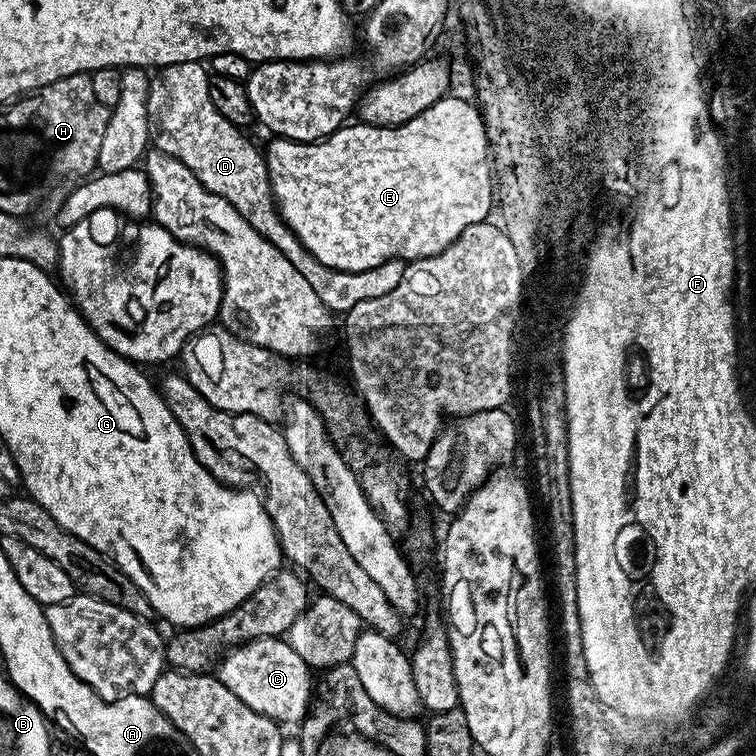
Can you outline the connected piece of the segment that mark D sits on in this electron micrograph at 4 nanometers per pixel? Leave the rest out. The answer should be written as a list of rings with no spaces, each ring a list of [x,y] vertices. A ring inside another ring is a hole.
[[[195,60],[166,66],[149,79],[148,126],[154,133],[155,151],[182,162],[207,192],[226,198],[226,202],[230,202],[230,206],[234,206],[234,210],[238,210],[238,214],[242,214],[242,218],[246,218],[266,242],[290,258],[294,270],[314,286],[314,294],[322,298],[333,314],[346,314],[358,306],[358,302],[366,302],[366,298],[382,298],[382,294],[390,294],[390,290],[402,282],[405,261],[387,260],[382,266],[374,266],[365,272],[339,272],[330,266],[322,266],[322,262],[306,250],[276,209],[264,152],[256,149],[240,133],[243,131],[237,125],[226,122],[226,118],[218,114],[214,102],[210,102],[209,75],[209,69]]]

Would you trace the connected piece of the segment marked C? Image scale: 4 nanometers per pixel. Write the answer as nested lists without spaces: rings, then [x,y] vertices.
[[[278,636],[251,640],[225,652],[214,675],[222,682],[222,686],[226,686],[226,690],[230,690],[230,694],[238,694],[240,701],[246,706],[250,706],[250,710],[263,716],[269,716],[271,720],[281,726],[299,725],[300,721],[307,716],[309,708],[312,707],[314,699],[313,669],[309,668],[306,662],[302,662],[298,650],[294,650],[294,646],[290,646],[287,639]]]

